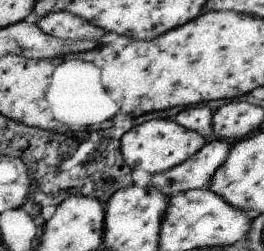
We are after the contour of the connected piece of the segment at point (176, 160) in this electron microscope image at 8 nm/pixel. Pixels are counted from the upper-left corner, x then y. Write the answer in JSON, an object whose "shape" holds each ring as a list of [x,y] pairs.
{"shape":[[[174,118],[155,119],[132,127],[122,137],[120,149],[122,149],[124,161],[133,170],[143,169],[153,176],[176,168],[177,165],[196,155],[198,151],[205,147],[206,143],[208,143],[208,139],[204,135],[196,133],[194,130],[186,129],[185,126],[178,125]]]}

